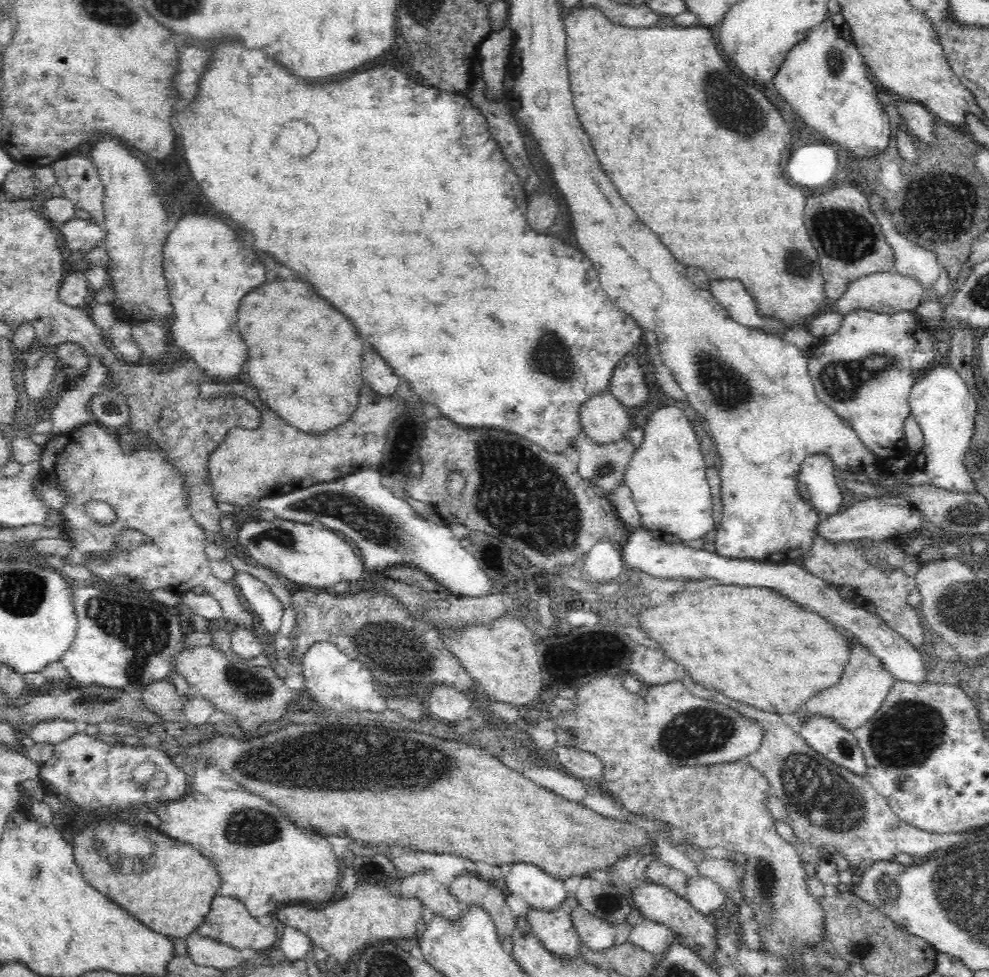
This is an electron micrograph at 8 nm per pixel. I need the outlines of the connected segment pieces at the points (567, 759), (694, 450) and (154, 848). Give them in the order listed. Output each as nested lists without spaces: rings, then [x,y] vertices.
[[[556,745],[554,751],[556,751],[560,763],[570,770],[576,778],[594,778],[601,782],[604,764],[598,756],[570,746]]]
[[[661,406],[648,417],[644,438],[625,472],[625,484],[640,513],[641,526],[656,538],[685,543],[704,538],[708,531],[716,529],[703,460],[698,436],[680,407]]]
[[[118,806],[98,809],[96,822],[74,838],[74,860],[88,884],[99,890],[103,896],[114,900],[144,926],[170,939],[185,939],[204,922],[212,906],[212,900],[220,889],[220,876],[210,860],[199,850],[188,843],[162,834],[159,828],[138,824],[134,812],[138,812],[139,809],[132,806],[127,809],[129,812],[126,818],[116,818],[116,814],[122,814]]]

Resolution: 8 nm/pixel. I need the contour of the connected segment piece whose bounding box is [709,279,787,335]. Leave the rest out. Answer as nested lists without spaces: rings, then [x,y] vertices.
[[[714,280],[709,286],[709,291],[726,309],[730,318],[744,326],[756,327],[772,335],[782,335],[787,329],[783,322],[758,312],[755,298],[740,280]]]

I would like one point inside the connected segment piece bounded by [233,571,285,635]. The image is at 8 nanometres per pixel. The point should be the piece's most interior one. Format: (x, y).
(264, 603)

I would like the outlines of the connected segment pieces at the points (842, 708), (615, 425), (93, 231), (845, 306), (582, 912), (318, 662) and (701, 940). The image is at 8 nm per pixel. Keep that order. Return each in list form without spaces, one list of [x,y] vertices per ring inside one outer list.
[[[850,636],[846,639],[850,643],[850,660],[844,668],[844,674],[840,676],[840,683],[810,698],[797,714],[800,719],[816,716],[832,718],[842,729],[854,732],[865,726],[876,715],[896,680],[884,668],[882,661],[862,646],[859,640]]]
[[[610,391],[596,394],[580,406],[583,434],[600,444],[624,439],[633,428],[632,417],[632,411],[627,411]]]
[[[74,218],[58,225],[57,231],[72,252],[83,251],[88,254],[106,240],[105,228],[94,225],[91,220]]]
[[[878,272],[858,278],[848,285],[848,290],[836,301],[835,306],[837,312],[843,315],[856,309],[873,309],[880,314],[896,314],[904,310],[915,310],[920,305],[922,296],[924,296],[924,287],[918,280],[895,272]]]
[[[580,904],[572,909],[571,921],[581,944],[590,947],[594,952],[602,952],[614,946],[615,933],[621,926],[596,918]]]
[[[315,642],[303,656],[303,676],[305,678],[305,694],[344,719],[352,720],[353,716],[362,711],[382,712],[387,710],[386,694],[382,687],[373,679],[368,670],[359,660],[344,654],[332,642]]]
[[[645,880],[639,888],[632,890],[633,899],[638,906],[641,914],[648,920],[661,922],[665,924],[672,932],[686,938],[692,936],[698,946],[704,946],[713,952],[718,948],[718,933],[711,918],[698,912],[685,897],[676,894],[676,891],[670,890],[667,886],[654,884]]]

